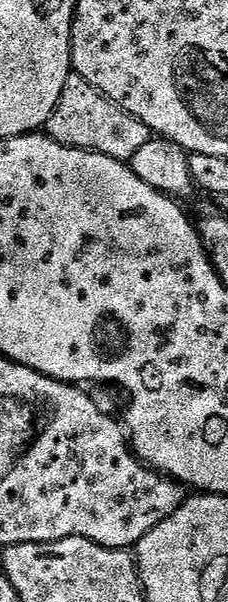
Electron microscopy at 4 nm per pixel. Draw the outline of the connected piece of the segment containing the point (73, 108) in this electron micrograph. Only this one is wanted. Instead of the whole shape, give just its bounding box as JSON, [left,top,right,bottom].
[47,85,151,163]

